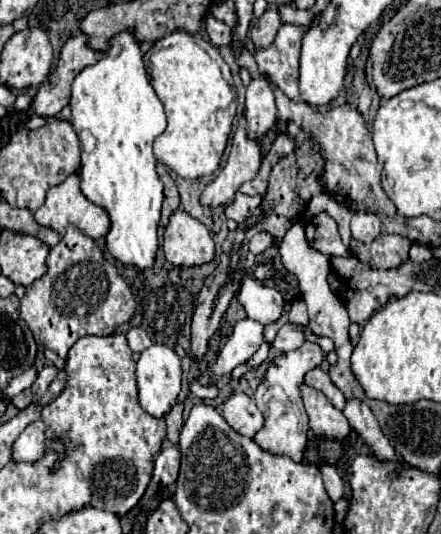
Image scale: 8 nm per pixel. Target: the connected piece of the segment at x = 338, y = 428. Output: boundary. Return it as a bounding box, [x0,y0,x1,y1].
[300,384,350,440]

